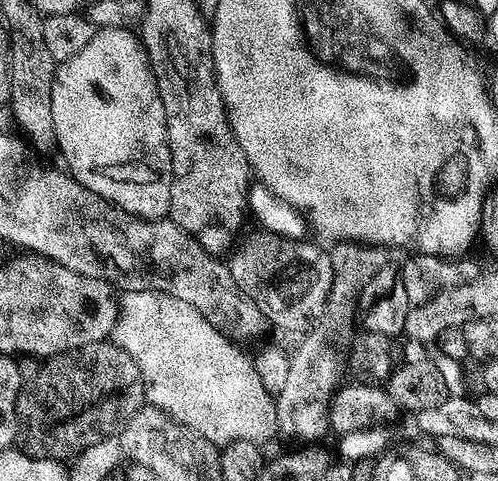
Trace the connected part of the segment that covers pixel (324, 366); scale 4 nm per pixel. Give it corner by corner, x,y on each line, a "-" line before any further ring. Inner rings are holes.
339,242
334,247
329,252
333,266
333,286
329,286
329,298
322,312
314,317
313,323
306,329
302,337
304,340
295,349
290,349
288,374
280,392
274,395
276,429
278,435
283,435
287,440
319,442
329,432
331,399
347,372
347,353
357,335
359,295
369,278
373,278
373,274
388,263
388,253
379,246

